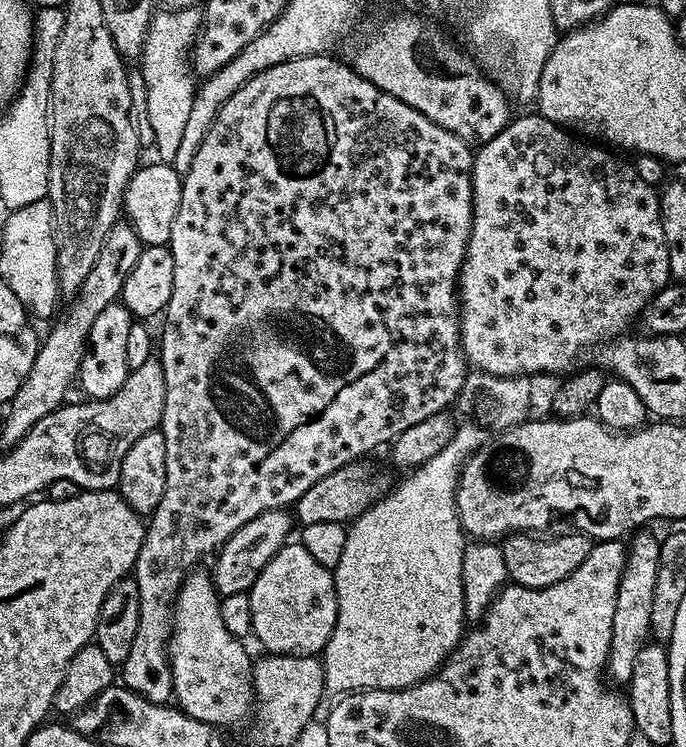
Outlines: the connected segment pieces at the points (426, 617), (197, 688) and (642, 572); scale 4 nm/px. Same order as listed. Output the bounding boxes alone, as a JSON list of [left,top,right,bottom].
[[322,371,532,698],[168,571,254,730],[606,530,660,686]]

